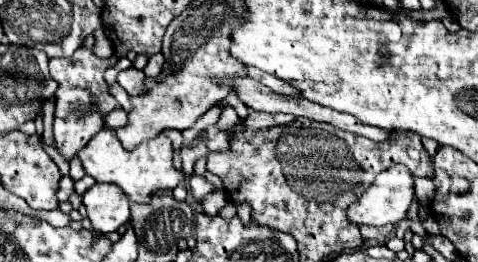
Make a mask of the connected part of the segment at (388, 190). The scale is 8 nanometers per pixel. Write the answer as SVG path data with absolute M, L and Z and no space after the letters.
M401 164L391 166L389 170L377 174L373 184L347 208L347 220L355 226L385 226L385 224L397 224L405 218L409 204L415 198L415 186L413 176L403 168Z

